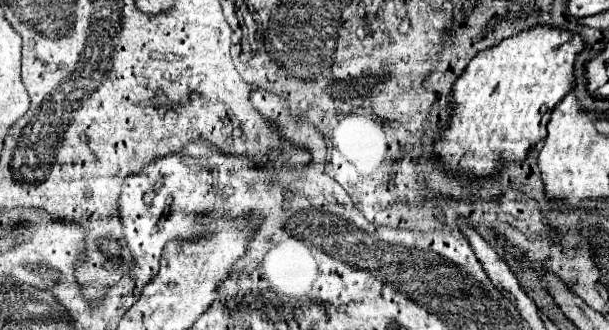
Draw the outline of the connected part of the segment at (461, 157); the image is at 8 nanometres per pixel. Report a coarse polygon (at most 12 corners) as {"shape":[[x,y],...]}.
{"shape":[[550,25],[480,51],[434,149],[488,177],[546,137],[586,41]]}

